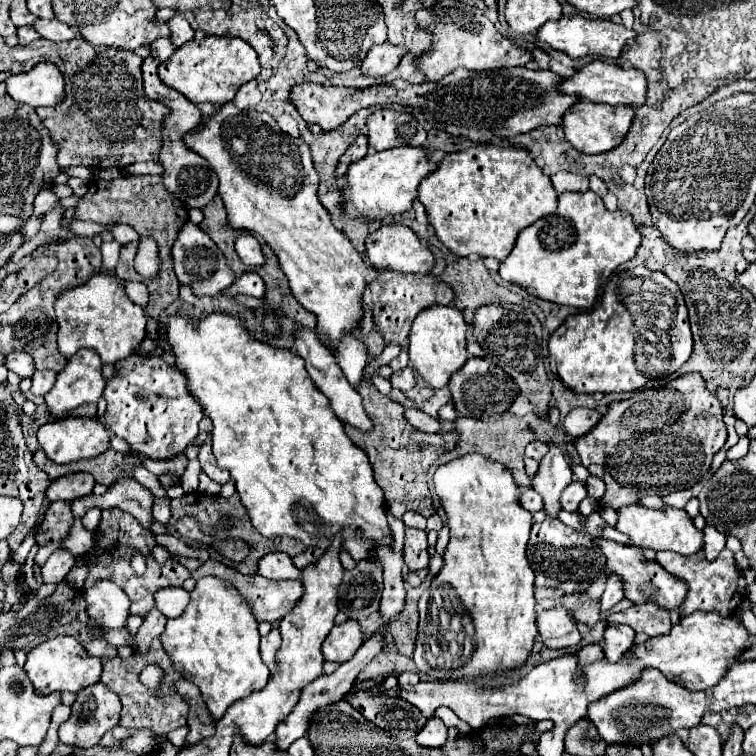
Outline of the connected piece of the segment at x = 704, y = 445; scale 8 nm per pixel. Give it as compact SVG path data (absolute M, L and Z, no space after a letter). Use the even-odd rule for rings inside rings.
M700 373L682 375L664 387L644 389L624 401L614 401L608 405L608 413L598 421L598 425L574 441L576 453L582 465L590 471L590 475L602 479L606 483L606 495L602 503L614 509L620 509L628 503L640 503L646 495L666 497L680 489L690 489L698 483L710 469L712 457L726 443L726 425L722 421L722 405L712 391L706 389L706 383ZM632 479L656 479L656 485L634 483Z

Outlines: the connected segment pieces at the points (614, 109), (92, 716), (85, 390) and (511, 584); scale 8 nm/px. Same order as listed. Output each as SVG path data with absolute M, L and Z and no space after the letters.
M578 101L574 103L562 117L562 131L566 141L582 151L582 153L604 153L608 149L614 149L628 133L630 123L634 119L634 109L626 105L604 105L604 103L588 103L588 101Z
M96 683L76 693L72 713L58 727L58 737L60 737L60 743L64 745L78 745L86 749L86 747L94 747L102 739L102 735L112 731L116 725L120 725L120 699L116 697L114 691L106 689L102 683Z
M80 349L74 357L68 359L66 369L60 371L58 377L56 377L56 385L44 395L50 415L62 417L62 415L70 413L72 409L76 409L78 405L96 403L102 397L104 385L106 385L106 381L102 377L102 361L100 361L98 353L92 351L92 349Z
M470 453L468 457L458 457L454 461L448 461L444 465L438 467L438 471L434 473L434 487L436 487L436 493L440 497L440 503L442 503L442 509L446 511L446 519L448 519L448 527L450 527L450 543L446 547L444 553L444 565L440 569L440 573L434 577L434 585L442 585L442 583L450 583L454 589L456 589L456 595L460 597L460 601L464 603L464 607L468 609L468 613L472 615L472 621L474 621L474 627L476 627L476 633L474 633L474 653L470 657L468 663L462 665L462 661L452 661L452 655L442 655L440 661L436 663L436 659L424 659L424 655L414 655L414 661L420 669L420 673L426 673L434 679L474 679L474 677L480 677L480 675L498 675L502 671L510 671L510 669L516 669L520 665L524 665L530 649L532 649L532 643L534 643L534 637L536 637L536 601L532 597L534 593L534 571L530 569L530 563L526 559L526 543L530 539L530 529L532 529L532 515L520 505L520 487L516 485L512 473L508 473L508 467L506 465L500 465L500 461L488 461L488 457L480 457L480 453Z

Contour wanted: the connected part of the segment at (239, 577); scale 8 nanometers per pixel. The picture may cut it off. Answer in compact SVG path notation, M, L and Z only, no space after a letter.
M212 559L204 561L198 569L192 571L192 579L194 579L194 581L198 581L200 577L206 577L206 575L214 575L214 577L220 577L220 579L224 577L224 579L232 581L232 585L234 585L234 587L240 591L240 595L246 599L246 603L248 603L248 607L250 607L250 611L252 611L252 615L256 617L258 623L262 623L262 621L274 623L274 621L282 619L282 617L296 605L296 601L298 601L300 595L302 595L302 583L300 583L298 579L272 581L272 579L260 577L258 573L256 573L256 575L242 575L242 573L238 573L238 571L230 571L228 565L224 565L224 563L220 563L220 561L212 561Z

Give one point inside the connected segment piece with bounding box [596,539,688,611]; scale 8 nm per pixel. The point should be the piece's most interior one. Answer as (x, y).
(643, 580)

